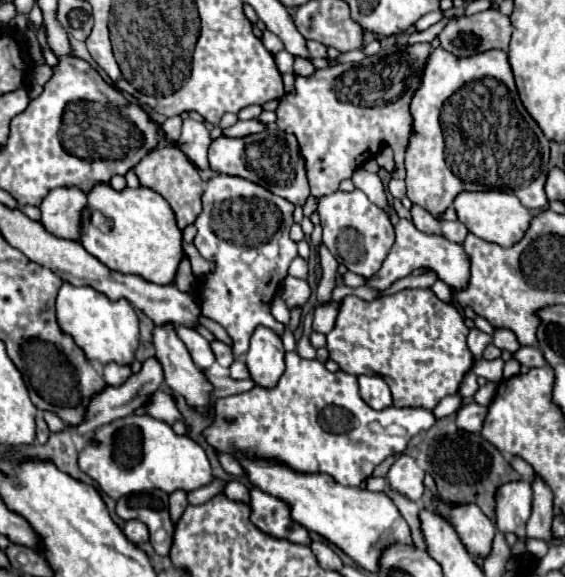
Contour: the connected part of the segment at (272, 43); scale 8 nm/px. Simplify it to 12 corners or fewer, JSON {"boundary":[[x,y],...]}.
{"boundary":[[263,31],[263,45],[273,55],[283,49],[281,39]]}

